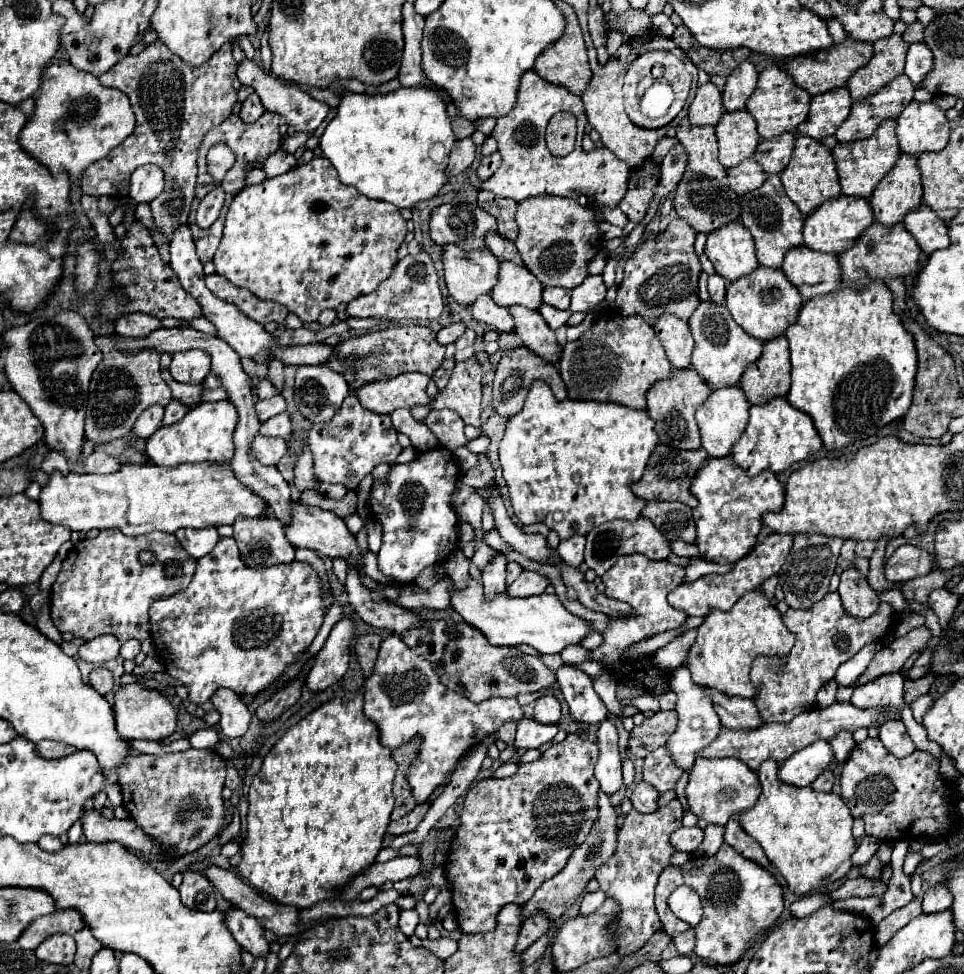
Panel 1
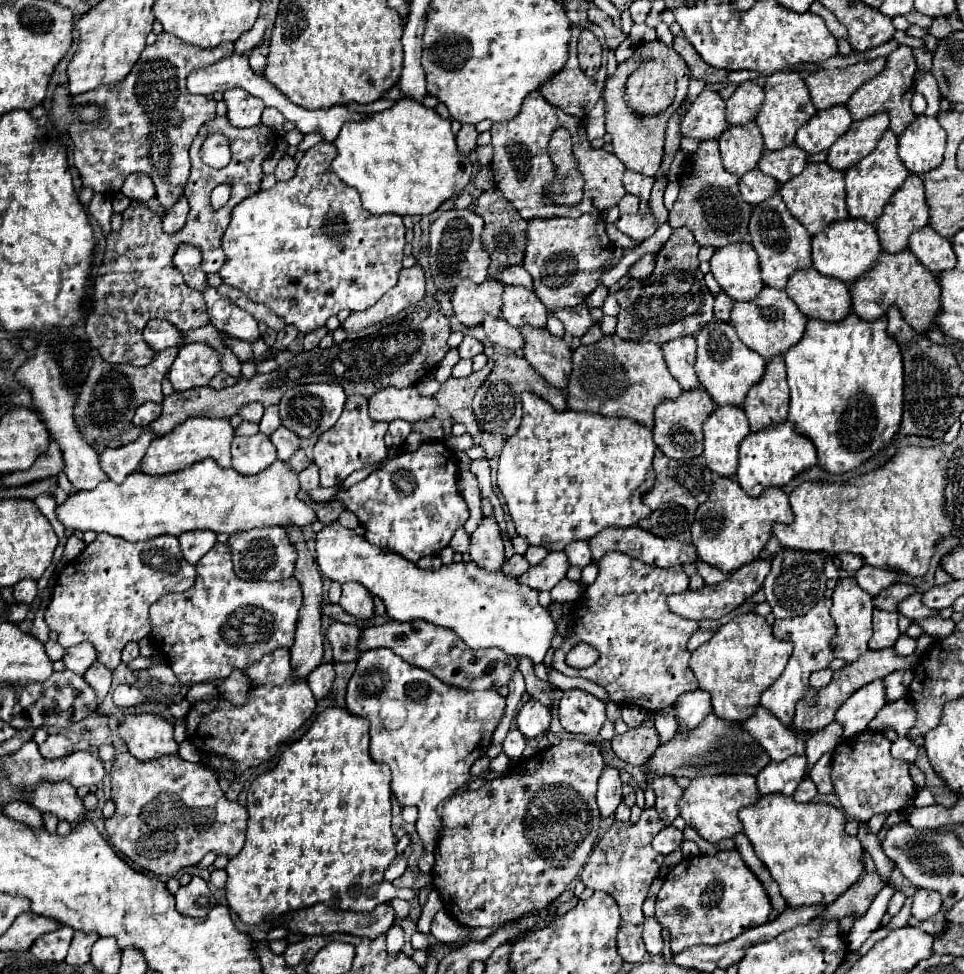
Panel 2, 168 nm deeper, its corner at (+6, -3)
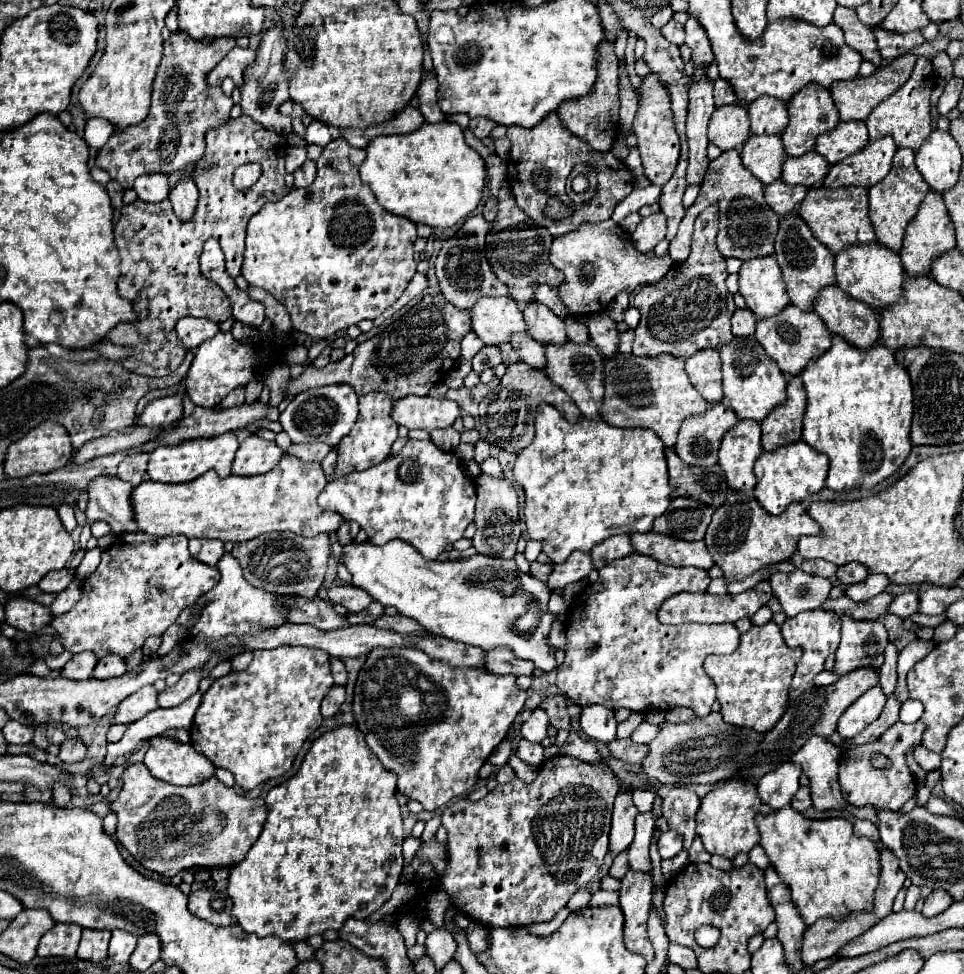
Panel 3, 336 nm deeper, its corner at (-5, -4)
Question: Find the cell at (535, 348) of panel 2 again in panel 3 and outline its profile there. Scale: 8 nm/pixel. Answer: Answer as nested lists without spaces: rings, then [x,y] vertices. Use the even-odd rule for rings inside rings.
[[[566,341],[562,345],[546,343],[544,347],[546,347],[544,373],[572,397],[572,401],[580,407],[582,415],[586,415],[590,419],[598,417],[600,415],[600,399],[604,395],[604,385],[602,385],[602,375],[600,375],[602,355],[598,353],[598,349],[590,343],[576,345],[572,341]]]

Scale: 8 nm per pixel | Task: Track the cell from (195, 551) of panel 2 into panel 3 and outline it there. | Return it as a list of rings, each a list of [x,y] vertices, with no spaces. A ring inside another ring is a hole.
[[[190,539],[190,553],[206,565],[216,565],[224,553],[224,543],[218,539]]]

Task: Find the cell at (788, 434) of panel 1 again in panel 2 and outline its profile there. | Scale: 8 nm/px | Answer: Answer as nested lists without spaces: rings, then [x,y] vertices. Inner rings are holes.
[[[783,422],[779,426],[769,426],[761,432],[753,432],[741,442],[739,466],[737,466],[735,478],[749,496],[757,498],[763,494],[765,488],[771,488],[771,486],[781,488],[781,486],[789,484],[797,474],[813,468],[815,464],[817,464],[817,452],[815,452],[813,442],[809,442],[809,438],[797,434],[793,430],[791,422]]]

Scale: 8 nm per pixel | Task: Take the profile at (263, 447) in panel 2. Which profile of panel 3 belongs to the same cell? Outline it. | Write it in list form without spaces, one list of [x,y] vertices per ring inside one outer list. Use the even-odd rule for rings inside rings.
[[[250,435],[240,443],[232,465],[234,475],[262,475],[274,469],[284,451],[274,441],[264,441],[258,435]]]

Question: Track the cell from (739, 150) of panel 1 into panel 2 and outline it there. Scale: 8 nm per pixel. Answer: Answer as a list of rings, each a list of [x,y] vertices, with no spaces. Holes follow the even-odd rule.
[[[749,122],[745,126],[729,126],[721,134],[719,146],[725,170],[737,176],[755,170],[761,160],[761,154],[765,152],[763,136],[755,122]]]

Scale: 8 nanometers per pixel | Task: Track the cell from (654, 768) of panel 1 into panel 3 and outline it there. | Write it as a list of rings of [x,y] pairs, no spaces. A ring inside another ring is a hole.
[[[670,789],[662,799],[662,815],[666,817],[668,827],[684,837],[684,849],[690,849],[692,839],[696,837],[694,815],[698,807],[700,799],[690,789]]]

